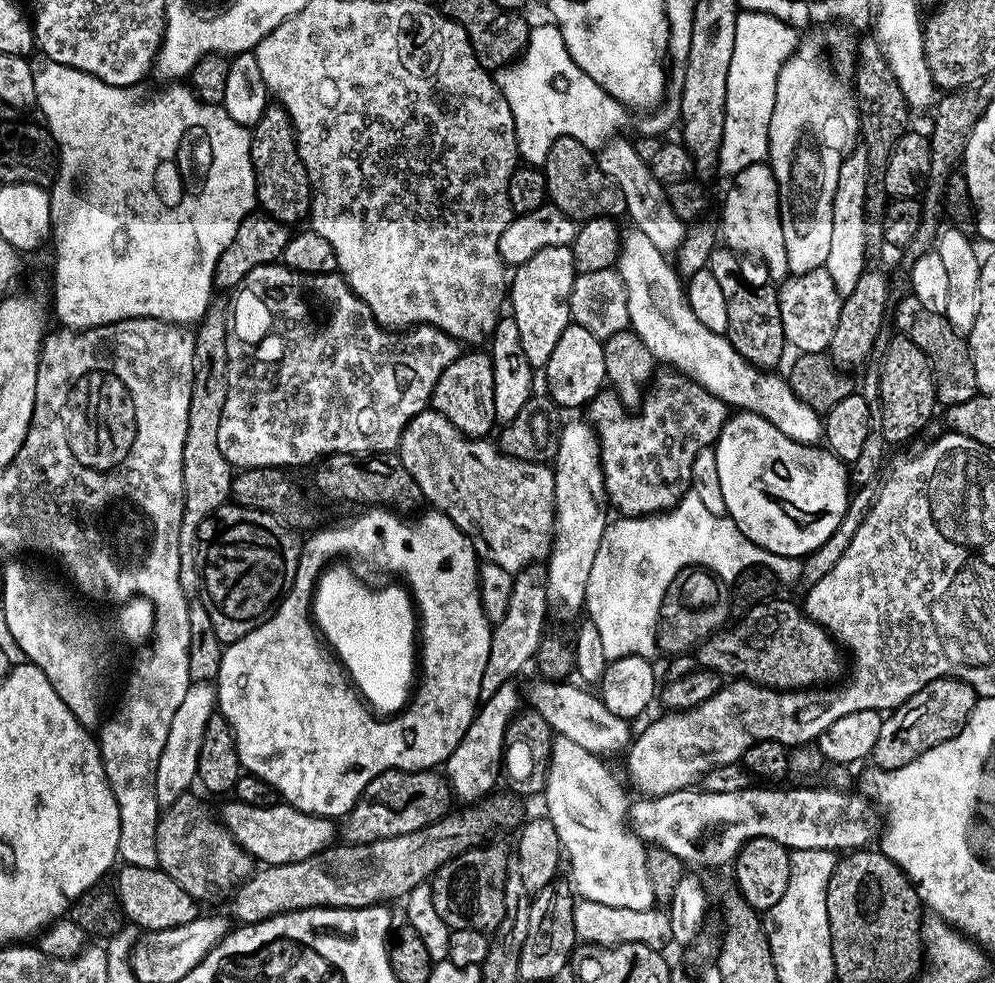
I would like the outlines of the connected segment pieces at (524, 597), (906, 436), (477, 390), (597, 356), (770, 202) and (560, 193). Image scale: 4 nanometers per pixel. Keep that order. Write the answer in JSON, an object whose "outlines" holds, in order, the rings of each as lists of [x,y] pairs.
{"outlines":[[[[543,563],[531,564],[529,568],[515,573],[512,578],[510,602],[506,605],[506,614],[502,622],[492,628],[490,642],[490,658],[486,658],[486,670],[482,670],[481,701],[488,700],[498,686],[513,683],[516,675],[524,667],[533,663],[540,640],[546,635],[544,619],[549,619],[548,599],[546,598],[546,582],[548,574]]],[[[899,334],[891,337],[884,356],[878,361],[878,367],[881,374],[882,434],[885,435],[888,446],[904,444],[907,440],[914,439],[927,426],[932,411],[937,411],[932,367],[926,354],[922,354],[922,350],[918,350],[910,338]]],[[[468,350],[457,356],[438,378],[432,390],[431,407],[441,412],[444,417],[464,435],[484,438],[489,435],[492,424],[497,423],[494,414],[494,370],[492,357],[484,350]]],[[[575,322],[568,323],[550,353],[542,376],[548,383],[546,395],[553,405],[561,409],[562,407],[583,409],[606,384],[606,362],[602,341],[594,334],[590,334],[586,326],[578,326]]],[[[767,163],[755,164],[735,173],[733,180],[736,181],[724,200],[723,243],[737,254],[749,252],[752,256],[760,256],[761,262],[773,276],[771,279],[776,282],[783,281],[789,275],[789,270],[786,262],[786,242],[782,242],[780,199],[774,174]]],[[[563,136],[550,146],[550,154],[542,166],[547,180],[549,203],[562,210],[564,214],[577,222],[593,220],[597,216],[619,217],[626,211],[621,192],[612,187],[611,181],[599,168],[597,155],[587,148],[578,138]]]]}

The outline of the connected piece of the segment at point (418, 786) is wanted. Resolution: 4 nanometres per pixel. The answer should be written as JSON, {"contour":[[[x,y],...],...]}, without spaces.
{"contour":[[[398,769],[390,770],[378,774],[362,790],[362,794],[357,798],[356,805],[351,808],[348,815],[342,820],[342,840],[345,844],[369,844],[378,842],[382,838],[398,838],[398,834],[414,834],[414,830],[422,830],[430,826],[435,820],[441,820],[447,816],[450,811],[450,805],[453,803],[451,787],[443,775],[439,776],[439,771],[425,770],[416,772],[409,770],[400,772]]]}

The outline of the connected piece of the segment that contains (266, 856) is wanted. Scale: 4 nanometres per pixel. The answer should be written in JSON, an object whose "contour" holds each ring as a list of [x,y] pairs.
{"contour":[[[229,800],[218,812],[219,819],[229,834],[251,854],[253,861],[261,865],[302,862],[302,858],[310,858],[337,843],[338,824],[331,816],[315,816],[283,802],[274,806],[246,806],[241,800]]]}

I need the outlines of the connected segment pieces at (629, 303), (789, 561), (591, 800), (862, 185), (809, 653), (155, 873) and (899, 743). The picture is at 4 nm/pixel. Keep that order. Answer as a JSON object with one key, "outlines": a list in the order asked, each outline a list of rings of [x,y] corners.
{"outlines":[[[[629,227],[620,238],[620,255],[616,257],[614,265],[619,272],[622,282],[626,288],[626,306],[628,307],[628,322],[631,331],[635,332],[638,338],[650,350],[653,361],[660,360],[669,369],[675,370],[679,375],[687,376],[695,384],[701,384],[707,392],[718,397],[723,404],[731,406],[736,410],[753,412],[766,422],[770,422],[786,438],[790,438],[799,444],[811,444],[813,446],[821,443],[824,435],[824,420],[821,413],[814,411],[796,394],[790,390],[787,379],[783,375],[775,376],[777,373],[772,370],[761,370],[755,364],[751,364],[728,340],[725,334],[714,334],[714,330],[706,330],[698,318],[694,318],[694,310],[690,310],[685,285],[678,275],[675,267],[670,263],[669,257],[658,250],[650,239],[639,232],[635,227]]],[[[691,490],[683,496],[683,498],[676,503],[673,508],[668,509],[667,512],[658,512],[650,516],[626,516],[617,517],[612,521],[609,521],[606,530],[603,531],[603,536],[600,545],[598,545],[598,553],[594,556],[593,569],[590,570],[590,579],[586,586],[586,598],[584,599],[584,610],[590,621],[596,625],[596,629],[600,635],[601,643],[604,649],[604,656],[607,661],[616,660],[620,657],[626,657],[628,655],[637,655],[639,657],[646,657],[648,659],[655,659],[659,653],[659,640],[656,637],[656,618],[657,611],[653,608],[655,605],[655,597],[650,597],[650,592],[656,592],[655,594],[664,595],[666,590],[670,586],[670,582],[674,580],[678,573],[687,567],[702,567],[707,568],[708,571],[720,577],[725,582],[732,582],[736,576],[742,574],[743,571],[750,567],[766,567],[777,576],[779,583],[786,586],[786,584],[792,584],[795,580],[799,581],[802,576],[802,564],[795,556],[775,556],[770,550],[766,550],[762,546],[758,546],[754,542],[750,542],[750,538],[746,538],[742,534],[742,530],[738,530],[738,526],[733,520],[729,520],[727,515],[715,516],[710,514],[710,510],[706,510],[706,505],[698,499],[698,494],[694,494]]],[[[555,735],[552,741],[551,762],[548,766],[547,782],[542,793],[542,801],[544,800],[546,804],[544,812],[548,820],[554,823],[555,830],[558,831],[561,849],[566,855],[567,861],[568,858],[570,860],[570,868],[572,870],[572,876],[570,875],[570,878],[573,887],[581,899],[601,902],[603,905],[608,906],[625,907],[628,910],[646,910],[657,903],[654,898],[654,890],[650,890],[650,878],[646,874],[646,844],[643,840],[635,836],[626,825],[625,820],[627,819],[630,798],[627,798],[626,792],[622,788],[619,780],[610,772],[605,764],[607,763],[601,757],[596,756],[590,750],[583,749],[582,746],[579,746],[578,742],[573,742],[570,738],[566,738],[565,736]]],[[[863,146],[853,148],[842,162],[842,170],[838,170],[838,190],[834,194],[834,223],[832,223],[830,229],[830,251],[826,253],[824,269],[830,274],[830,278],[834,282],[834,290],[838,290],[841,298],[853,293],[854,286],[858,283],[858,278],[862,277],[870,260],[866,248],[865,227],[867,216],[866,210],[863,208],[865,205],[867,173],[869,173],[869,167],[866,160],[866,149]]],[[[778,599],[761,600],[731,626],[713,632],[699,645],[699,667],[724,678],[743,678],[781,690],[811,690],[839,681],[846,664],[840,661],[837,641],[821,624],[814,623],[799,603]]],[[[124,864],[121,872],[115,873],[116,888],[114,886],[114,895],[116,903],[120,905],[124,919],[129,924],[136,924],[141,930],[157,932],[158,930],[170,930],[174,926],[186,926],[186,922],[194,922],[198,915],[198,901],[170,874],[166,874],[161,868],[143,868],[133,864]]],[[[943,676],[922,686],[918,694],[914,694],[884,716],[878,742],[874,742],[871,763],[878,768],[898,770],[898,766],[914,762],[918,754],[954,738],[954,734],[958,734],[962,726],[966,726],[977,699],[976,692],[967,682],[955,680],[952,676]]]]}

